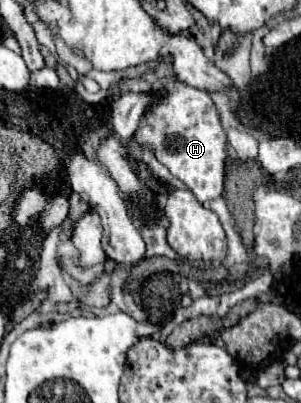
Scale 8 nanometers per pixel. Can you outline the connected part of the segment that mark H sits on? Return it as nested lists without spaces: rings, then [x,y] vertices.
[[[171,60],[157,62],[139,78],[123,78],[111,86],[111,98],[121,98],[127,92],[151,94],[153,106],[143,116],[143,124],[135,132],[135,142],[139,146],[151,148],[155,158],[169,168],[169,172],[179,178],[199,202],[219,198],[223,194],[225,182],[225,162],[227,162],[227,132],[221,124],[219,110],[207,92],[187,86],[175,78]]]

